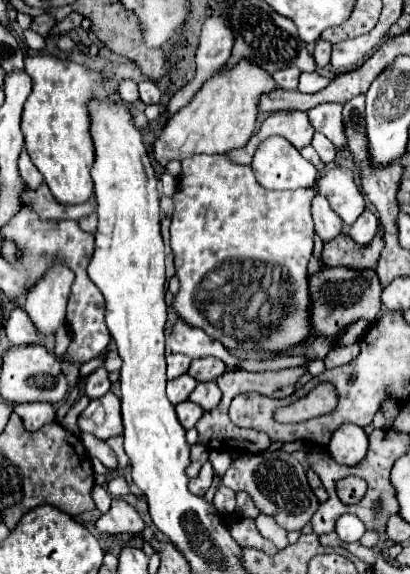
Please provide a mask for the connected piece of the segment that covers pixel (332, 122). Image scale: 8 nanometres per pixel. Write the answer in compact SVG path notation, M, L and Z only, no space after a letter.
M322 103L308 111L310 123L316 131L324 133L336 147L344 147L346 139L342 137L342 105L340 103Z

